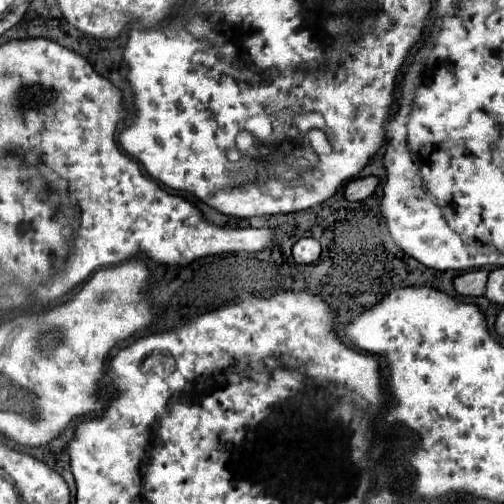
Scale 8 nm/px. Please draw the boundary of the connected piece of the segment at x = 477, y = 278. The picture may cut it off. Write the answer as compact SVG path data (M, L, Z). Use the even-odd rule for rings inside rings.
M476 269L476 271L468 271L460 277L454 279L454 289L460 293L460 295L484 295L484 289L486 289L486 281L488 281L488 271L486 269Z

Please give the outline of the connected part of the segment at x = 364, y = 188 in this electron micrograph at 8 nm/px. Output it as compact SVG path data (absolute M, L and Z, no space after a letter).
M364 177L364 179L354 179L344 187L344 197L348 201L364 201L368 199L380 183L380 177Z

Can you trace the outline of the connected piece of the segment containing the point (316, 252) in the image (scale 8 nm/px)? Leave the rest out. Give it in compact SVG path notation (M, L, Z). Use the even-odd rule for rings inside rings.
M312 237L300 239L294 247L292 247L292 255L296 263L314 263L320 257L320 243Z

